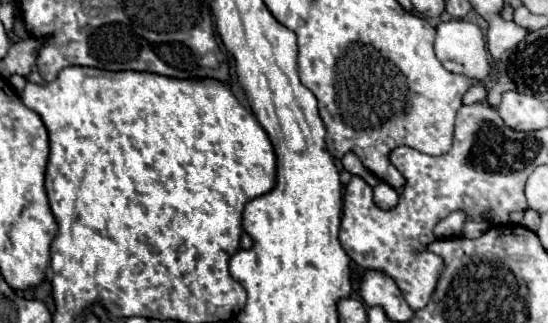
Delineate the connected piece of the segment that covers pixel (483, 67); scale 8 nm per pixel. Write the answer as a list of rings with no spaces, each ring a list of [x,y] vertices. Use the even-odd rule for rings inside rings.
[[[451,19],[439,23],[435,53],[441,65],[475,81],[485,81],[489,75],[489,51],[481,29],[469,21]]]

